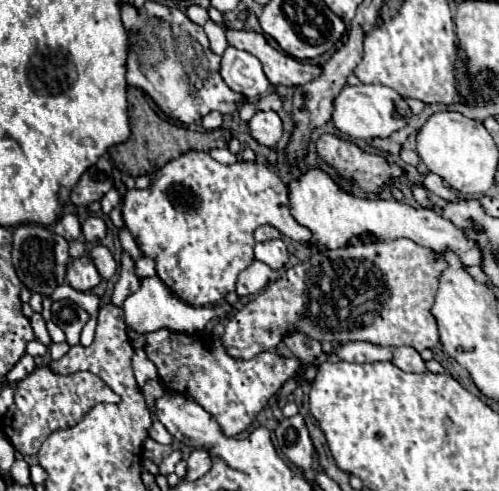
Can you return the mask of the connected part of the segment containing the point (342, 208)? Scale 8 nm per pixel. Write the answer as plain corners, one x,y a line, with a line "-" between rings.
313,168
307,170
303,176
293,180
289,184
289,208
293,218
307,226
313,232
313,242
319,248
345,248
349,246
349,240
353,236
361,236
365,232
375,234
379,240
397,240
397,238
409,238
421,246
433,248
437,252
453,250
465,266
481,266
481,250
477,242
473,242
465,230
457,228
447,218
441,218
441,214
427,210
427,208
411,208
409,204
397,202
397,200
369,200
369,198
357,198
353,194
343,192
327,172

